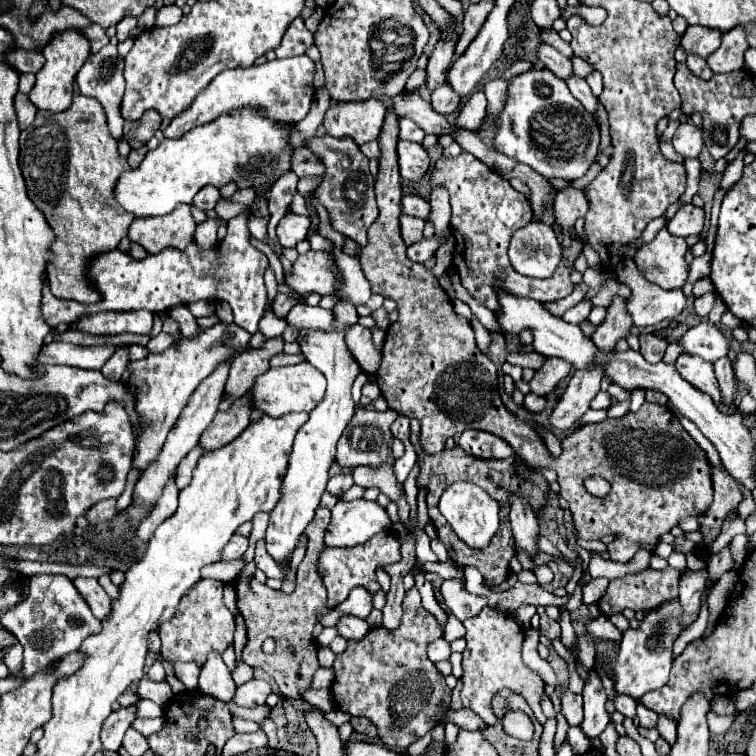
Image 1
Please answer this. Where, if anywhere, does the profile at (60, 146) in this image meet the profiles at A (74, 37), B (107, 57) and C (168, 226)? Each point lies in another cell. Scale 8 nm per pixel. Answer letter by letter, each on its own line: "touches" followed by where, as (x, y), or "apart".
A: touches (64, 109)
B: touches (103, 109)
C: touches (129, 226)

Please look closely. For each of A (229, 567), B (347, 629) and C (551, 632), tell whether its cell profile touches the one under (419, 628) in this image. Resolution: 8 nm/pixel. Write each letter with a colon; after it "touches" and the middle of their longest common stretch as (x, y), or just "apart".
A: apart
B: touches (361, 638)
C: apart

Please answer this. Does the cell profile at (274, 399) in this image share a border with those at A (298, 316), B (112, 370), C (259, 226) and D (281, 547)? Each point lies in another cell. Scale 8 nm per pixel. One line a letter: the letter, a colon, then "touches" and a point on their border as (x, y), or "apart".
A: apart
B: apart
C: apart
D: touches (325, 379)

